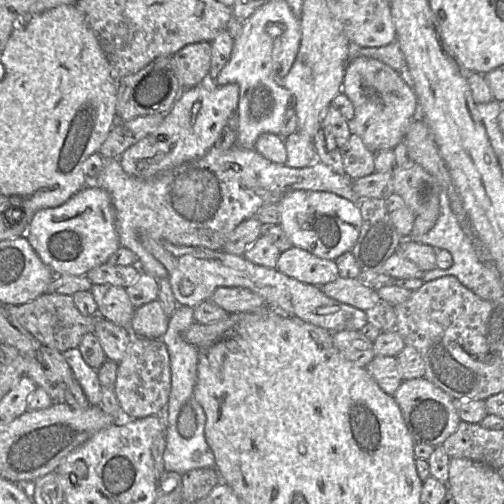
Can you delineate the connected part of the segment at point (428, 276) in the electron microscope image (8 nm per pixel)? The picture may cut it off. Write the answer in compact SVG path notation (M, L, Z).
M440 185L441 191L439 194L440 213L434 227L422 235L411 234L407 239L412 241L430 245L435 249L445 249L450 252L453 258L453 265L445 270L435 268L424 272L422 277L423 282L429 282L444 276L455 276L469 290L473 291L483 282L483 265L479 253L475 249L473 242L464 233L456 215L453 213L450 206L450 199L447 192L444 192Z

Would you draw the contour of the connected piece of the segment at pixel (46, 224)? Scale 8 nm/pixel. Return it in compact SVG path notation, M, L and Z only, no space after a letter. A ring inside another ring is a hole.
M95 184L86 185L60 206L37 211L25 237L55 274L86 275L121 247L111 197Z

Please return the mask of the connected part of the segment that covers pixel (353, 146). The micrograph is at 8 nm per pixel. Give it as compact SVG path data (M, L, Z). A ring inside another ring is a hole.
M352 133L347 143L339 148L345 174L352 180L375 172L374 152L363 143L362 139Z

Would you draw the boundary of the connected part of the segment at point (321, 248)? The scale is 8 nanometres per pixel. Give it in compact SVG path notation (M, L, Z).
M294 190L285 194L277 203L281 214L280 226L293 243L320 258L335 260L351 251L360 232L362 217L359 204L327 191Z

